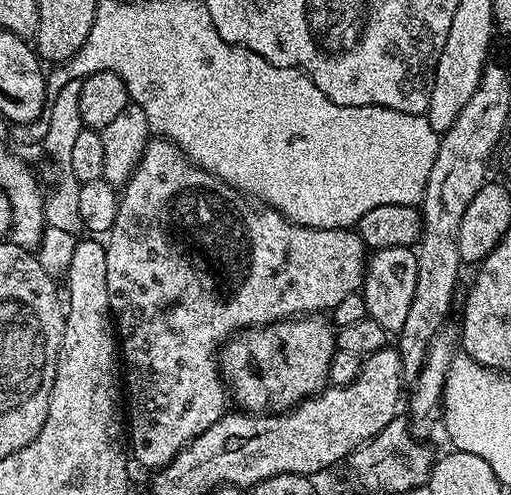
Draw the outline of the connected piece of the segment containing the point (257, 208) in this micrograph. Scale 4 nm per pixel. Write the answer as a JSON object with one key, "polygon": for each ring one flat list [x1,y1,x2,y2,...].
{"polygon":[[154,138,149,141,139,158,138,164,134,168,134,173,131,174,130,180,127,181,120,192,118,201,118,217,116,222,108,233,108,239,105,241,106,246,106,261,108,262,108,302,110,303,110,315,116,329,116,339,120,345,120,356,124,361,124,392,128,397,128,448,134,456,149,470,157,470,166,467,168,462,172,462,172,458,176,458,176,454,190,440,195,440,200,434,204,434,204,430,208,430,208,426,212,426,212,422,216,422,221,416,227,415,228,407,226,408,226,396,228,400,228,389,220,379,220,369,216,357,219,355,220,346,227,343,233,337,235,332,240,332,244,328,253,328,264,324,270,324,273,320,284,320,287,318,297,318,303,314,322,314,327,310,333,310,336,302,341,302,344,297,353,292,359,291,362,287,362,278,366,275,366,266,368,263,368,249,362,237,357,231,348,228,309,228,303,224,294,224,292,221,281,216,275,208,267,208,261,202,255,202,251,197,240,193,230,184,226,184,220,178,216,178,211,172,206,172,197,164,193,164,191,160,178,149,178,145,172,143,171,140,165,138]]}

